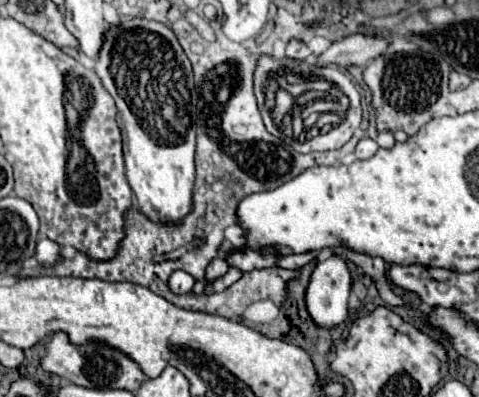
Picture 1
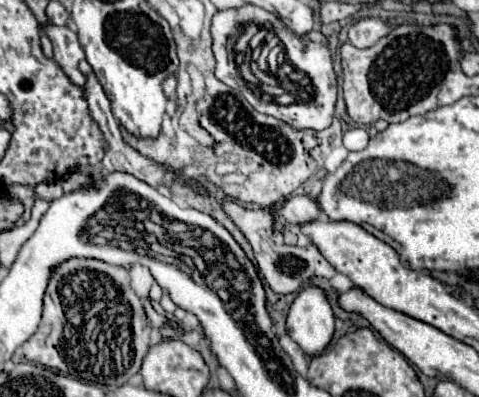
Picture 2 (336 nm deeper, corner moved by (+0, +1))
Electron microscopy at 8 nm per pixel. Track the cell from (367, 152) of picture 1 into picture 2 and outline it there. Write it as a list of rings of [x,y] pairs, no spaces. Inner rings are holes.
[[[353,127],[353,129],[345,131],[345,135],[343,135],[343,145],[349,151],[361,151],[367,147],[367,143],[369,143],[369,135],[361,127]]]

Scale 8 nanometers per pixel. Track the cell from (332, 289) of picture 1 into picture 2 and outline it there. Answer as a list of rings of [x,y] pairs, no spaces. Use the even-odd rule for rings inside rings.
[[[305,287],[287,315],[287,333],[309,357],[325,351],[333,337],[335,315],[319,287]]]

